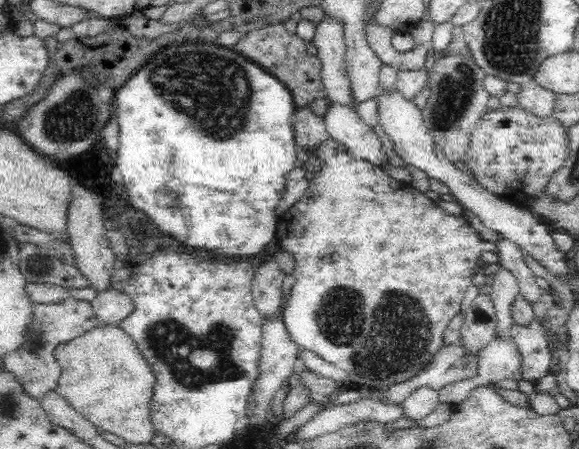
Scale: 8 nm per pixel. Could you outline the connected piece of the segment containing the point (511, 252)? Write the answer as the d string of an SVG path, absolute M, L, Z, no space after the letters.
M503 238L497 241L497 248L498 263L516 278L519 290L533 305L541 297L542 291L535 283L531 269L523 261L522 250L519 250L510 240Z

